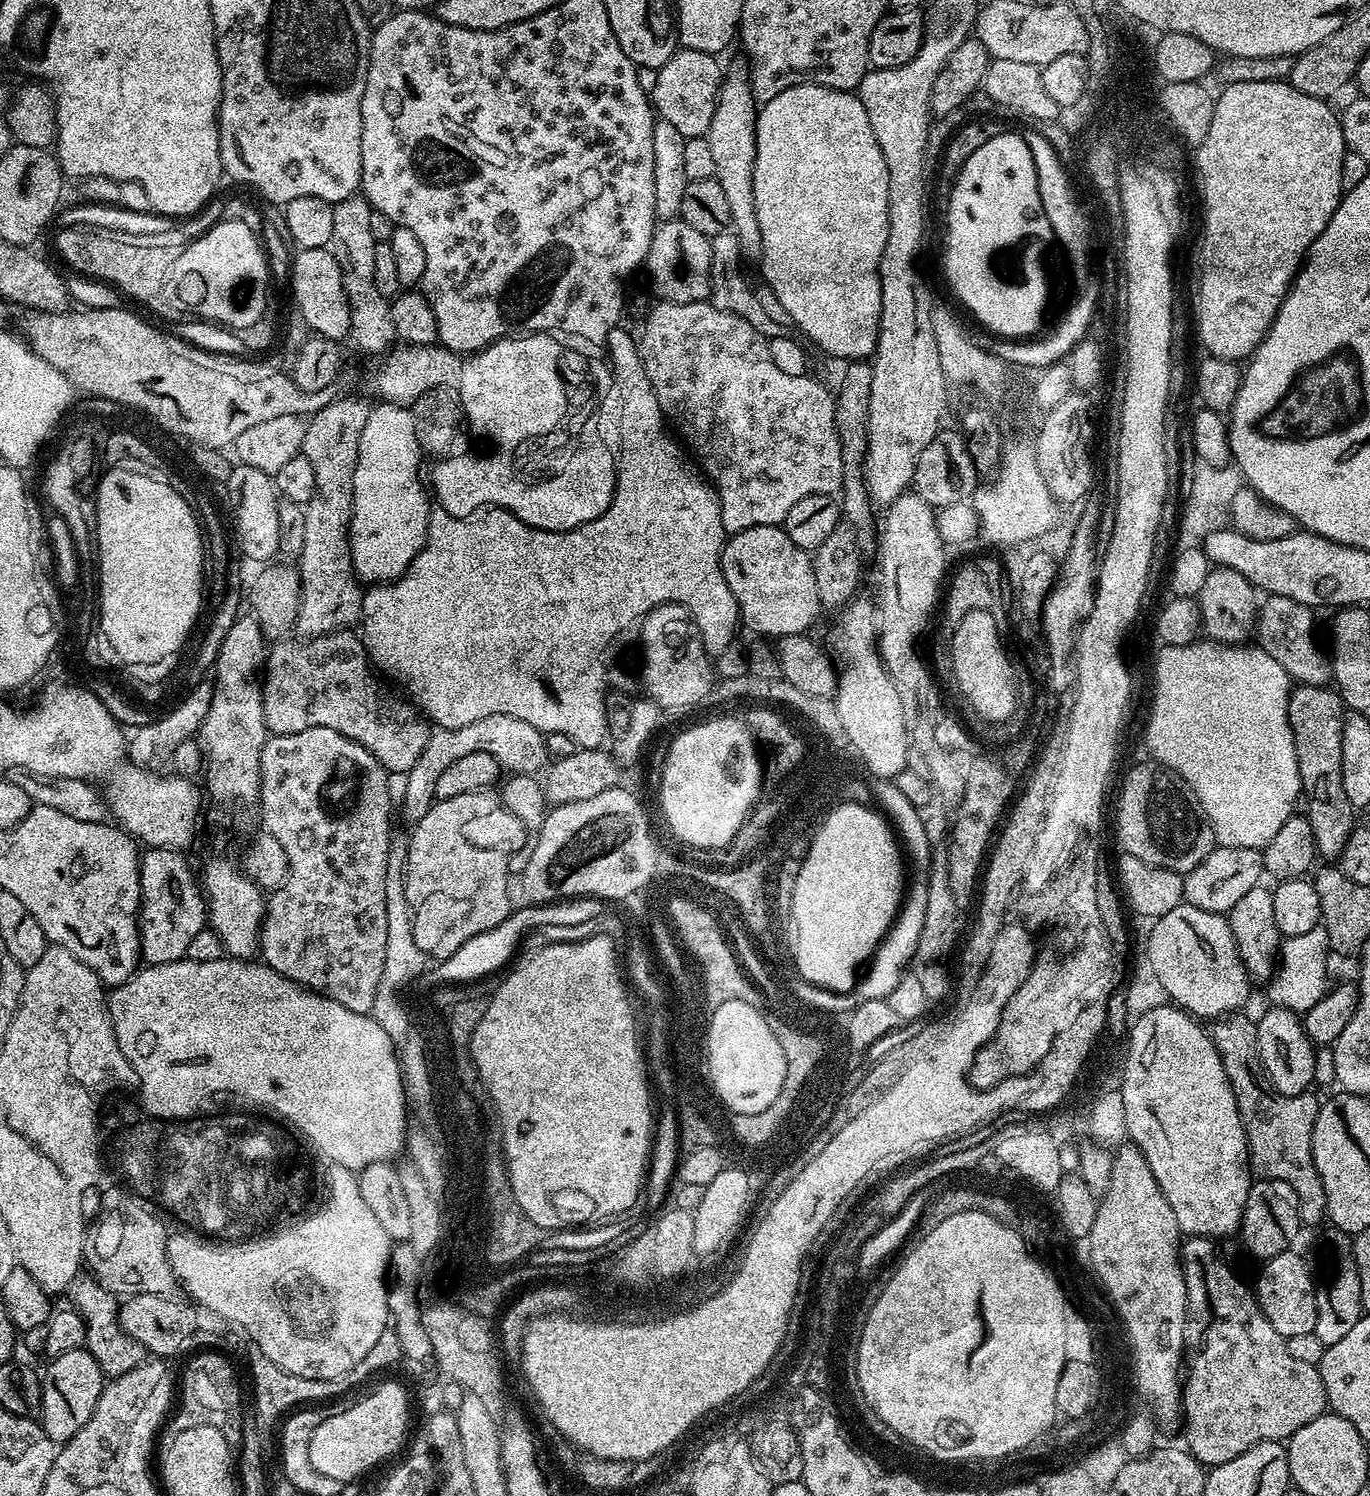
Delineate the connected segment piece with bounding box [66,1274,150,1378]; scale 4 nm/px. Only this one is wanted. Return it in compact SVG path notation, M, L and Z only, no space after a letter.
M91 1274L75 1276L70 1282L66 1296L67 1299L72 1299L71 1307L84 1319L85 1345L94 1362L98 1362L98 1366L104 1371L105 1377L115 1378L126 1374L149 1359L150 1353L142 1342L136 1341L130 1334L124 1332L123 1326L120 1325L120 1304L117 1296L106 1290L106 1286L99 1284L95 1276Z

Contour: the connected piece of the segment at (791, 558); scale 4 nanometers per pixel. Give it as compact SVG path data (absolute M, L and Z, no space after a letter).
M750 526L750 530L729 535L720 555L720 565L726 586L730 586L740 603L741 621L761 637L805 635L822 613L812 556L794 546L783 527Z

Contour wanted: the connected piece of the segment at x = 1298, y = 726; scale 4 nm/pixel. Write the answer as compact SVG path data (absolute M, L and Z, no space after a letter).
M1296 684L1289 694L1289 728L1293 732L1294 746L1297 752L1298 774L1300 775L1303 803L1308 803L1306 815L1310 822L1310 830L1314 830L1316 851L1325 861L1335 861L1342 854L1342 846L1346 846L1346 838L1350 838L1354 827L1352 815L1354 809L1350 798L1346 798L1346 790L1342 790L1342 722L1346 709L1339 692L1332 686L1308 686Z

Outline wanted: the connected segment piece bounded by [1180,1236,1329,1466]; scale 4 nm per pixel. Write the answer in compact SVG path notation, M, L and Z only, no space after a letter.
M1189 1236L1180 1245L1181 1257L1196 1263L1208 1304L1212 1307L1212 1321L1208 1324L1204 1345L1192 1360L1192 1369L1182 1376L1182 1425L1188 1439L1186 1448L1205 1466L1230 1462L1230 1458L1238 1458L1238 1454L1250 1450L1255 1444L1287 1441L1288 1437L1302 1430L1302 1426L1329 1411L1326 1386L1322 1386L1319 1367L1290 1354L1287 1339L1270 1326L1255 1291L1216 1253L1216 1244L1215 1239L1206 1236Z

